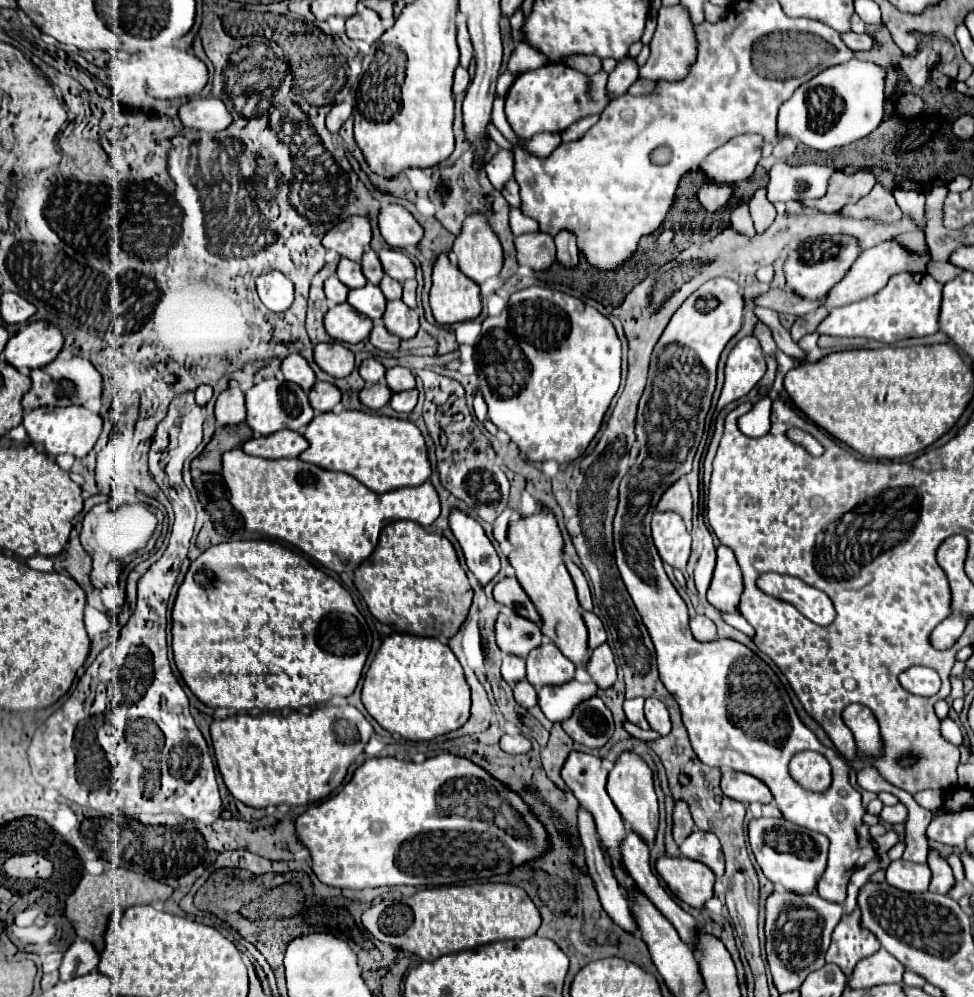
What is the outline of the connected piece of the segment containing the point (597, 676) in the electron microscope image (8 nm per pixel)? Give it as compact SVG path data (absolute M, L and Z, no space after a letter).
M601 644L599 648L593 650L589 662L587 662L587 674L599 688L611 688L617 680L617 670L615 670L615 660L613 652L607 644Z

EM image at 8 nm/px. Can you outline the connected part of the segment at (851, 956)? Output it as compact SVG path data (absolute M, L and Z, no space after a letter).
M855 908L851 914L843 914L841 922L833 930L831 946L827 950L825 962L837 964L841 968L841 972L847 978L851 978L855 964L861 958L875 954L879 948L881 948L881 944L879 944L877 936L867 932L867 928L861 926L859 908Z

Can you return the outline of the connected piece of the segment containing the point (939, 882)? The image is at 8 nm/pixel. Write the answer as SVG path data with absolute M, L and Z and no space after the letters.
M929 850L929 856L927 856L927 864L933 872L933 880L931 880L931 886L929 890L931 892L937 892L937 894L947 894L947 890L953 886L953 872L951 872L951 866L947 864L947 860L937 852L937 850Z

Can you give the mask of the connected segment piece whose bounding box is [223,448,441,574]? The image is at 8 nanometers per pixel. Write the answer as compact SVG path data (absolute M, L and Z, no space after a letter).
M235 448L223 454L223 480L231 492L233 508L241 512L245 520L245 528L249 532L257 532L269 538L289 542L337 574L353 572L363 560L367 560L377 546L381 530L387 524L397 522L397 520L413 520L427 528L435 522L441 510L439 496L429 480L419 486L399 488L387 494L377 494L349 474L325 470L315 464L307 464L299 458L291 458L291 460L255 458L255 456L245 454L241 448Z

